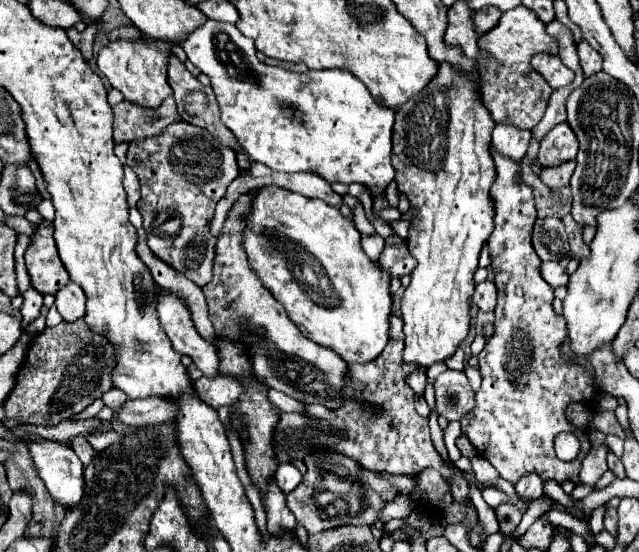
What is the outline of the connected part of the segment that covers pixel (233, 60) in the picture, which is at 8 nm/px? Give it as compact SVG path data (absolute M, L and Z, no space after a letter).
M206 20L182 40L180 46L188 60L210 78L210 86L222 112L222 122L232 130L254 162L262 162L276 172L314 172L328 182L358 182L370 190L372 198L384 198L388 184L394 180L394 168L390 162L394 110L372 98L352 72L308 70L306 74L296 74L282 66L268 66L256 58L252 40L242 36L234 24L220 20Z

